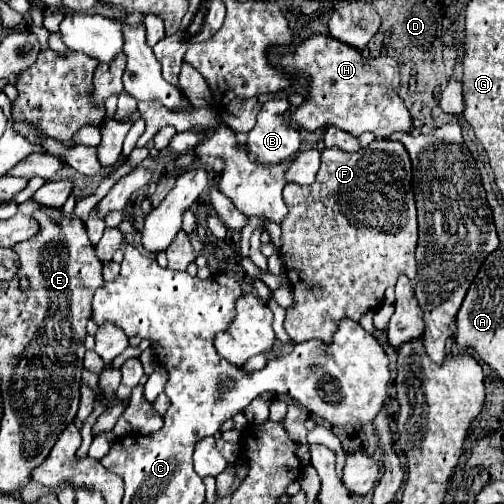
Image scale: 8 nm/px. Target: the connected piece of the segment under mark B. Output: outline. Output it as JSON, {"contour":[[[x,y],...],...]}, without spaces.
{"contour":[[[287,99],[267,101],[255,127],[247,133],[247,151],[255,157],[257,165],[279,165],[299,153],[299,131],[287,121]]]}

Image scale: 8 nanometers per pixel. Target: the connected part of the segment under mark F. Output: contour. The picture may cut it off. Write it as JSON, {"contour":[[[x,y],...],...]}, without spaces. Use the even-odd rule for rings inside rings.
{"contour":[[[375,139],[371,141],[365,149],[355,151],[355,153],[347,153],[341,151],[339,147],[331,147],[331,149],[323,149],[321,151],[321,169],[315,177],[315,183],[311,185],[299,185],[299,183],[287,183],[283,189],[283,199],[289,207],[289,213],[285,215],[285,219],[281,221],[281,257],[287,269],[287,279],[293,287],[295,293],[295,305],[291,309],[287,309],[287,317],[285,317],[285,331],[289,333],[289,337],[297,343],[301,341],[309,341],[309,339],[321,339],[321,341],[329,341],[333,331],[337,329],[339,321],[343,317],[349,317],[353,321],[359,321],[361,313],[365,313],[367,309],[377,309],[383,301],[383,293],[387,287],[393,287],[397,283],[399,273],[407,273],[409,279],[415,279],[417,273],[417,261],[415,261],[415,247],[417,247],[417,213],[415,213],[415,201],[413,201],[413,169],[411,169],[411,159],[407,155],[407,149],[403,147],[403,143],[399,141],[387,141],[387,139]]]}

